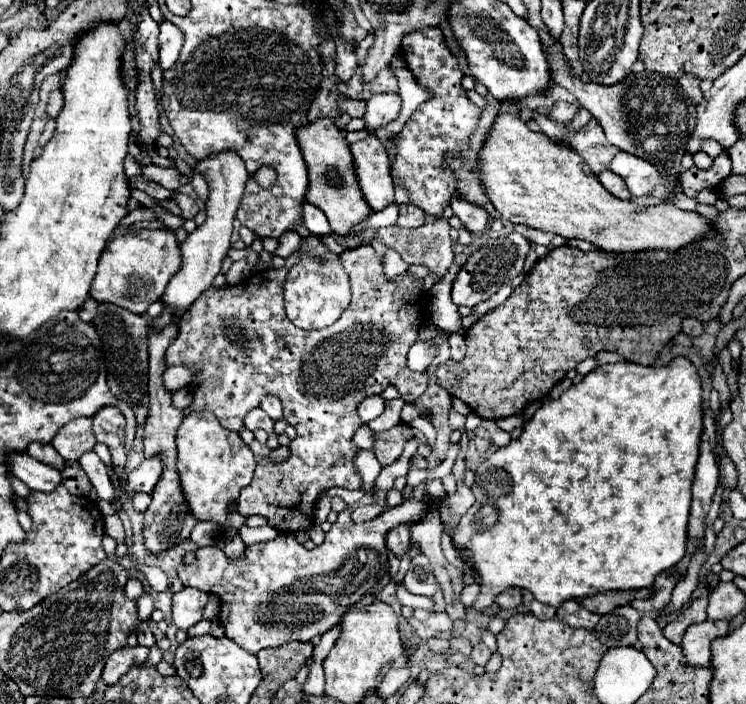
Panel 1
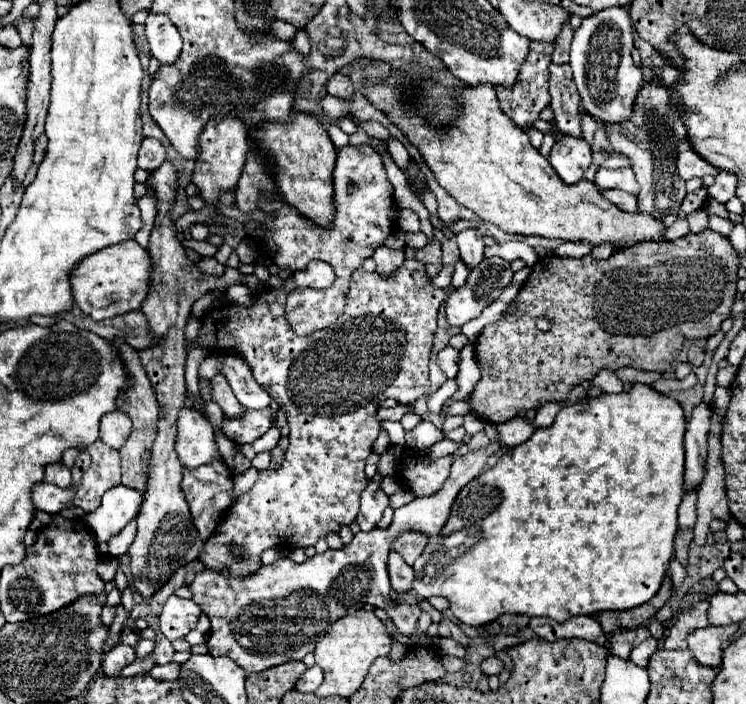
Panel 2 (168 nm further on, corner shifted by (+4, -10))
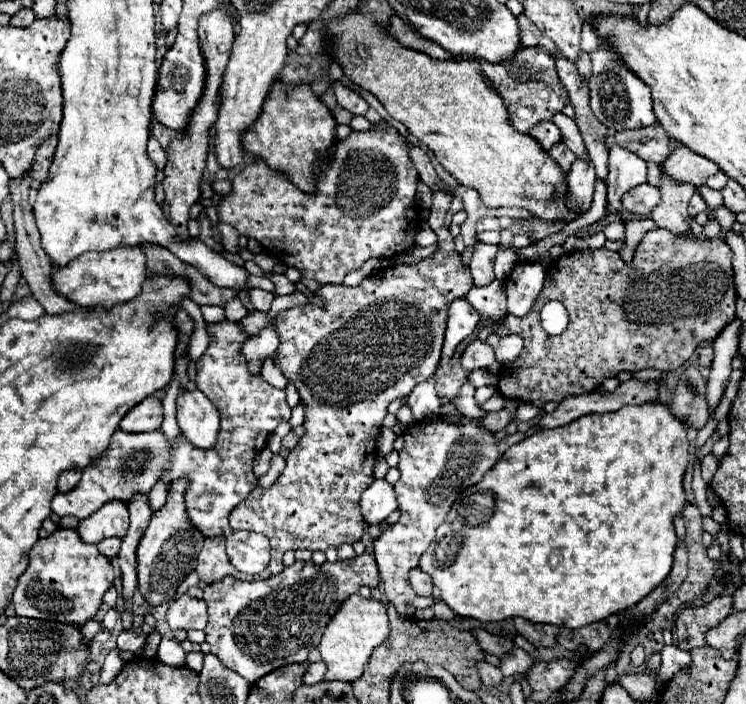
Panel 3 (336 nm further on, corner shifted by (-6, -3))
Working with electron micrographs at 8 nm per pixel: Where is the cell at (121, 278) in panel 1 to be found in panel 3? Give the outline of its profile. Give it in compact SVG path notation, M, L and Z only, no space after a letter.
M138 245L114 247L108 251L88 251L82 253L78 259L70 261L70 265L66 265L64 269L54 269L52 279L54 289L66 299L88 309L92 307L112 309L140 295L142 285L146 281L146 257L142 253L142 247Z

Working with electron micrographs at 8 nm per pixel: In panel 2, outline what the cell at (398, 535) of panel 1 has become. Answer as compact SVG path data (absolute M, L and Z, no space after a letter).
M390 552L388 556L388 572L390 572L390 582L392 582L392 588L396 592L408 592L412 590L412 582L414 582L414 570L412 566L404 564L404 560L396 554L396 552Z

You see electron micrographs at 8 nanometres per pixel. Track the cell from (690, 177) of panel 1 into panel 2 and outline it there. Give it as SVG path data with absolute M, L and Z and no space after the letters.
M700 188L700 190L696 190L696 192L690 192L690 194L686 194L680 210L686 212L686 214L690 214L690 212L694 212L694 210L700 210L700 208L704 208L706 198L708 198L706 188Z

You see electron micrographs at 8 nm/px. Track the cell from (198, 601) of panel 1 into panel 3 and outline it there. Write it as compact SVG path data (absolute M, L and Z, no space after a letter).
M184 593L182 597L178 597L176 601L170 603L166 619L168 619L168 625L172 631L176 631L176 629L184 629L184 631L204 629L206 621L208 621L206 601Z

